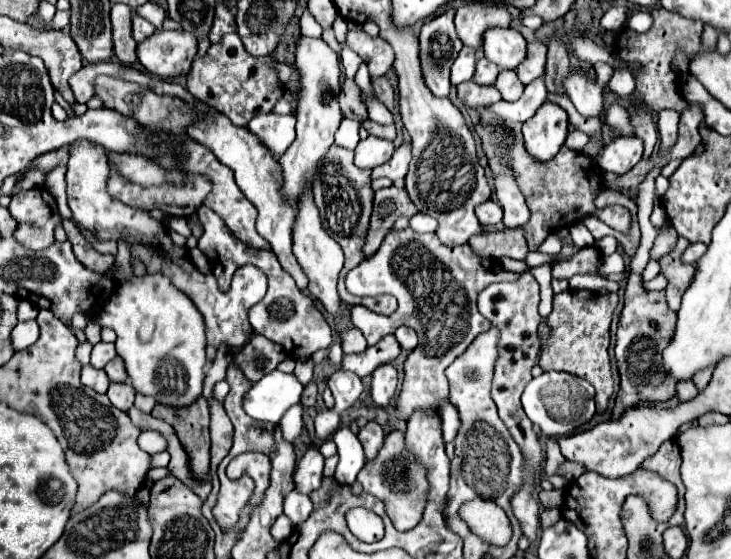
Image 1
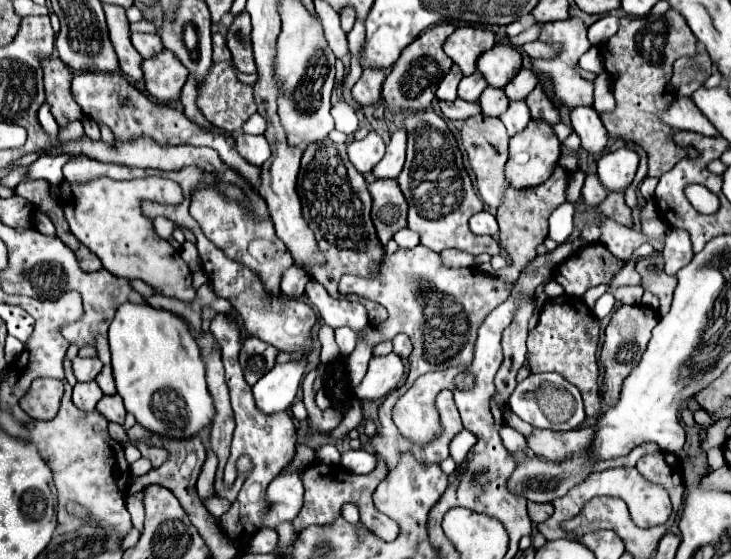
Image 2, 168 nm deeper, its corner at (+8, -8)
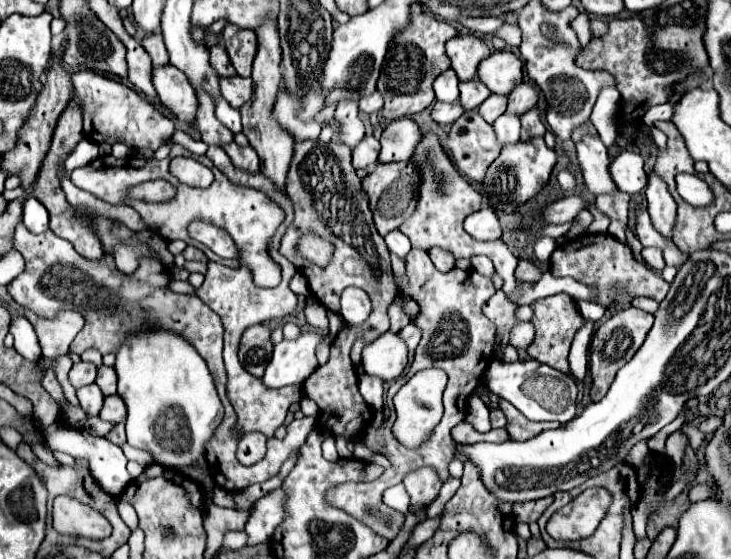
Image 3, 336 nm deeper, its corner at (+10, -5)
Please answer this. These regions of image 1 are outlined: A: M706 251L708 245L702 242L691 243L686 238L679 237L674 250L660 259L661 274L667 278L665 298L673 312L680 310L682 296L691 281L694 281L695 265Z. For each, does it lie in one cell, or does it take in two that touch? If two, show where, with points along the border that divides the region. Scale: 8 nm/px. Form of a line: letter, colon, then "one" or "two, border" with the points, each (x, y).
A: two, border (691, 243), (681, 253), (680, 258), (685, 263), (694, 265)

